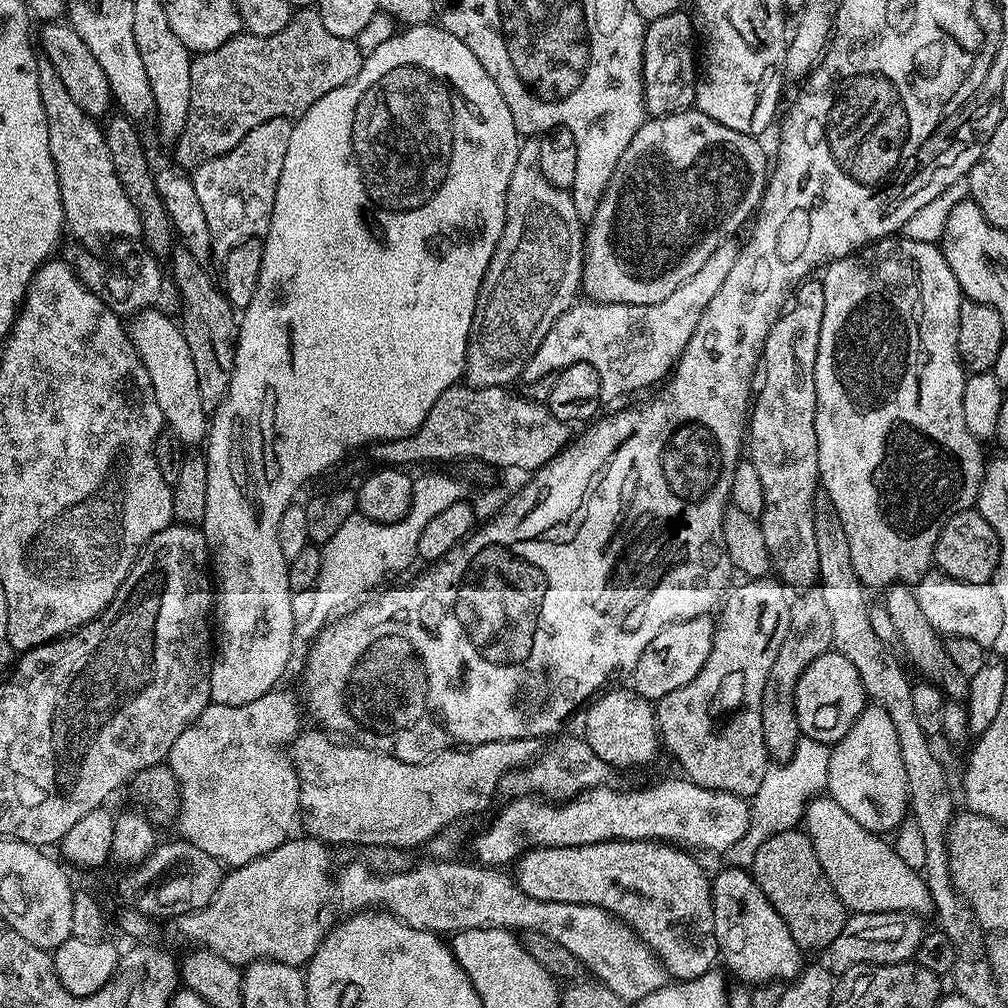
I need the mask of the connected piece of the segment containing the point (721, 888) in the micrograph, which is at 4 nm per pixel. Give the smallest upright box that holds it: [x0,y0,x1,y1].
[711,866,802,986]

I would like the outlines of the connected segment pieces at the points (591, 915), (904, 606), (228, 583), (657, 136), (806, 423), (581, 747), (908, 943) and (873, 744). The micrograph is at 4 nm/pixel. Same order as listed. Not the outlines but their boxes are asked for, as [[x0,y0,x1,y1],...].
[[179,838,669,1002],[882,584,970,701],[202,23,522,706],[580,110,770,306],[746,278,825,586],[506,740,610,802],[826,912,926,973],[826,703,909,834]]

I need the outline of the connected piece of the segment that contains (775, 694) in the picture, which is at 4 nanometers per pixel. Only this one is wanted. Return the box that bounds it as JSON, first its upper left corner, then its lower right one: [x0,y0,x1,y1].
[762,590,834,762]

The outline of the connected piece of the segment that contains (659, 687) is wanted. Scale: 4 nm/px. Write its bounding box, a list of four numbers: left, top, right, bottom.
[630,615,716,702]

